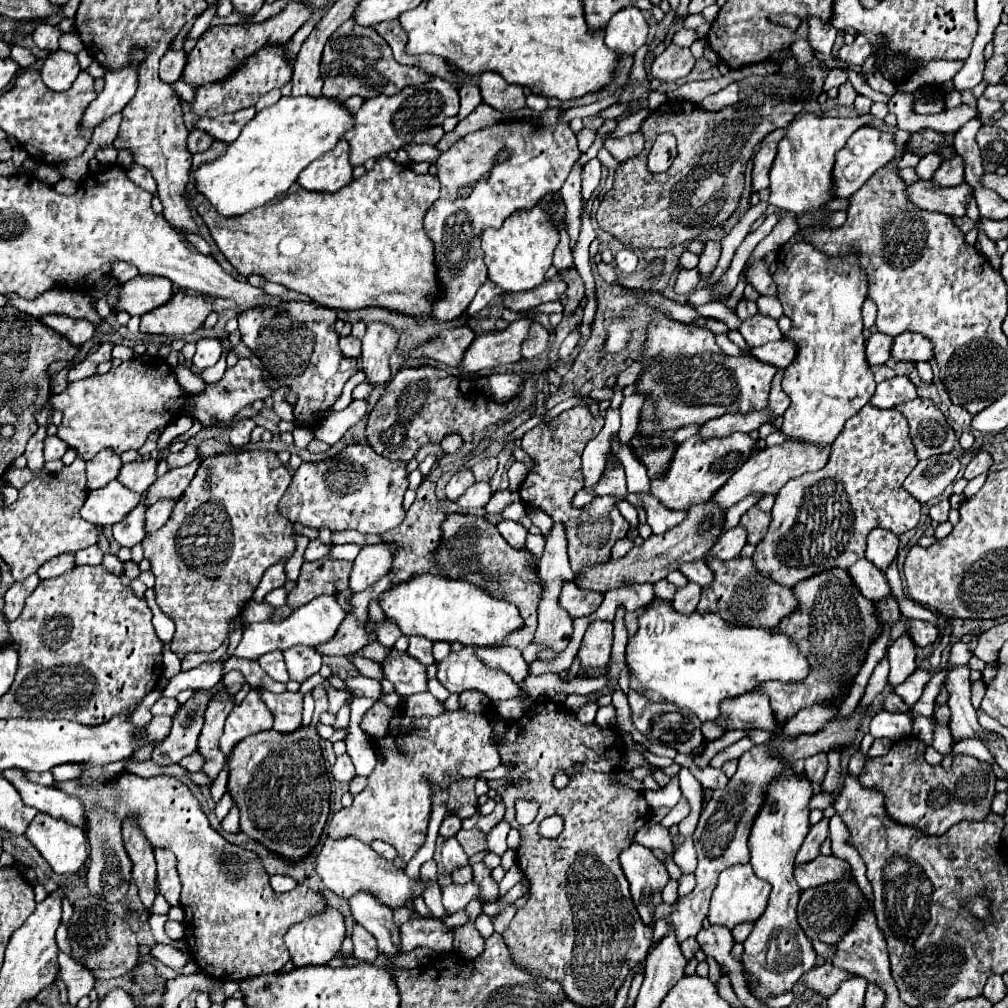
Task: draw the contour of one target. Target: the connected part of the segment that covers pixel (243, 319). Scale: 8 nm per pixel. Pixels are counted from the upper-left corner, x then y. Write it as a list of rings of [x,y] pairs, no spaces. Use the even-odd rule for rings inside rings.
[[[286,302],[280,308],[252,308],[238,314],[238,330],[242,342],[262,362],[264,372],[276,378],[280,384],[292,388],[298,394],[294,406],[294,422],[298,426],[316,430],[322,416],[340,398],[346,380],[354,374],[354,360],[346,360],[338,348],[338,334],[334,330],[336,312],[318,304]],[[342,362],[348,362],[348,370],[342,372]]]

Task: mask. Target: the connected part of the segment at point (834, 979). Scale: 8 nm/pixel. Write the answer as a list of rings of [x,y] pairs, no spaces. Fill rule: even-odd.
[[[822,964],[822,966],[816,966],[816,968],[808,970],[804,976],[800,976],[800,980],[796,984],[810,986],[810,988],[818,990],[824,998],[828,998],[832,992],[836,992],[840,982],[846,980],[848,976],[852,976],[852,972],[834,968],[832,964]]]

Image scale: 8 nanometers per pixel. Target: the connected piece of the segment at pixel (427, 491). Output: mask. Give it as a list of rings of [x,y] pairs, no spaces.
[[[424,480],[420,484],[420,488],[416,490],[416,500],[414,504],[408,508],[406,518],[400,526],[384,532],[384,534],[360,534],[356,530],[344,530],[344,532],[334,532],[334,544],[346,544],[346,542],[354,542],[358,546],[364,544],[376,544],[376,542],[396,542],[400,544],[400,558],[394,560],[394,578],[396,580],[408,580],[414,574],[424,574],[424,572],[436,572],[438,566],[432,564],[432,552],[440,540],[440,522],[444,520],[444,512],[438,508],[438,498],[434,494],[434,482]]]

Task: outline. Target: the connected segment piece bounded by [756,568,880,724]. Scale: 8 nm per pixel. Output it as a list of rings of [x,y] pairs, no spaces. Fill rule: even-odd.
[[[832,568],[828,572],[818,572],[816,576],[796,584],[792,590],[798,600],[796,612],[780,620],[772,632],[784,632],[800,652],[804,652],[810,666],[808,676],[800,680],[800,684],[768,680],[764,688],[756,688],[756,692],[766,692],[772,700],[772,712],[776,712],[776,720],[780,720],[780,724],[790,720],[798,710],[808,708],[808,704],[830,704],[836,696],[844,698],[844,684],[860,672],[860,652],[864,652],[864,644],[872,640],[872,632],[880,626],[880,622],[876,622],[876,602],[858,592],[848,570]]]

